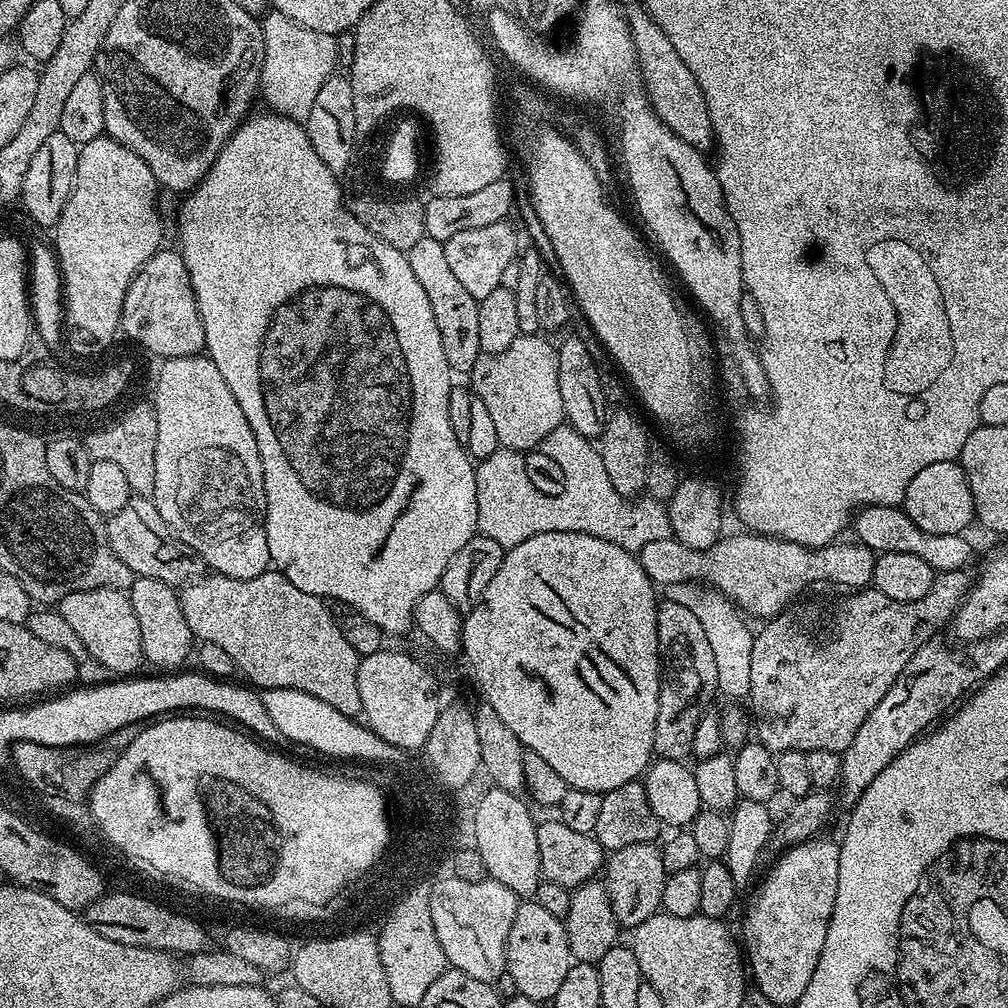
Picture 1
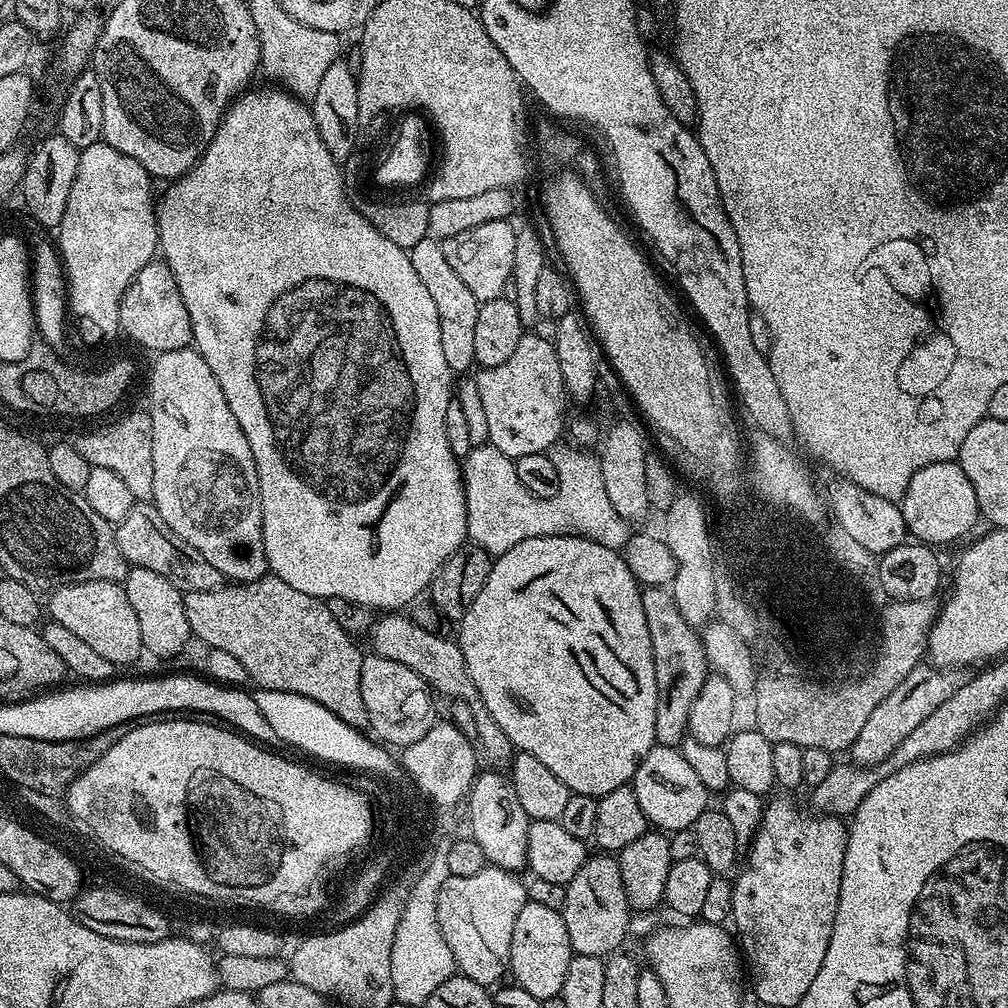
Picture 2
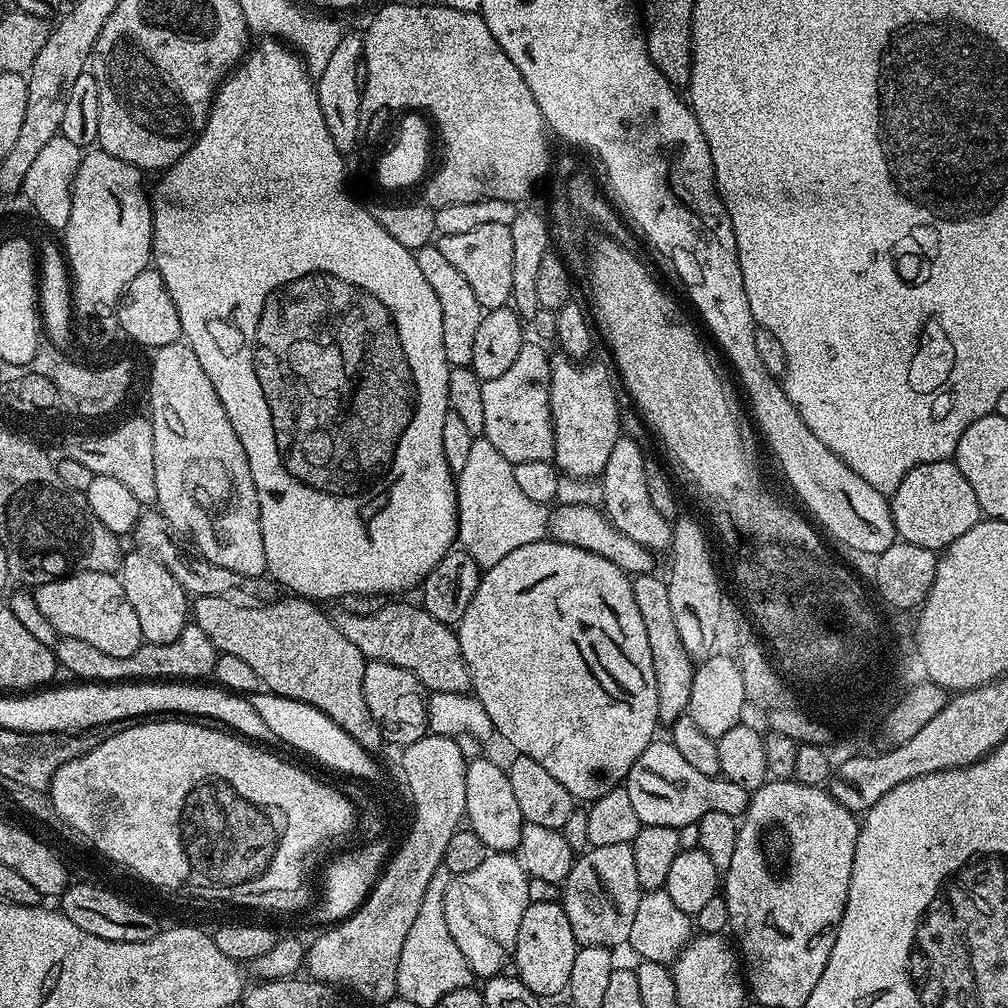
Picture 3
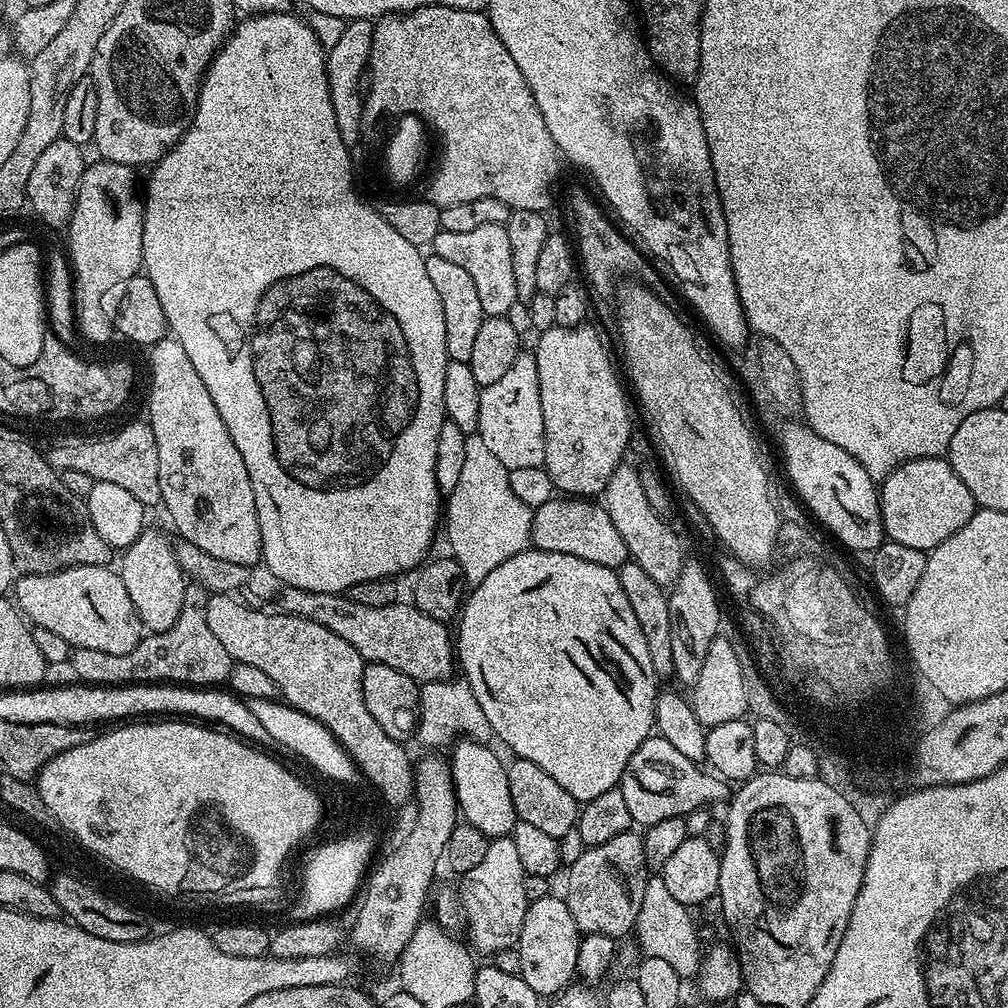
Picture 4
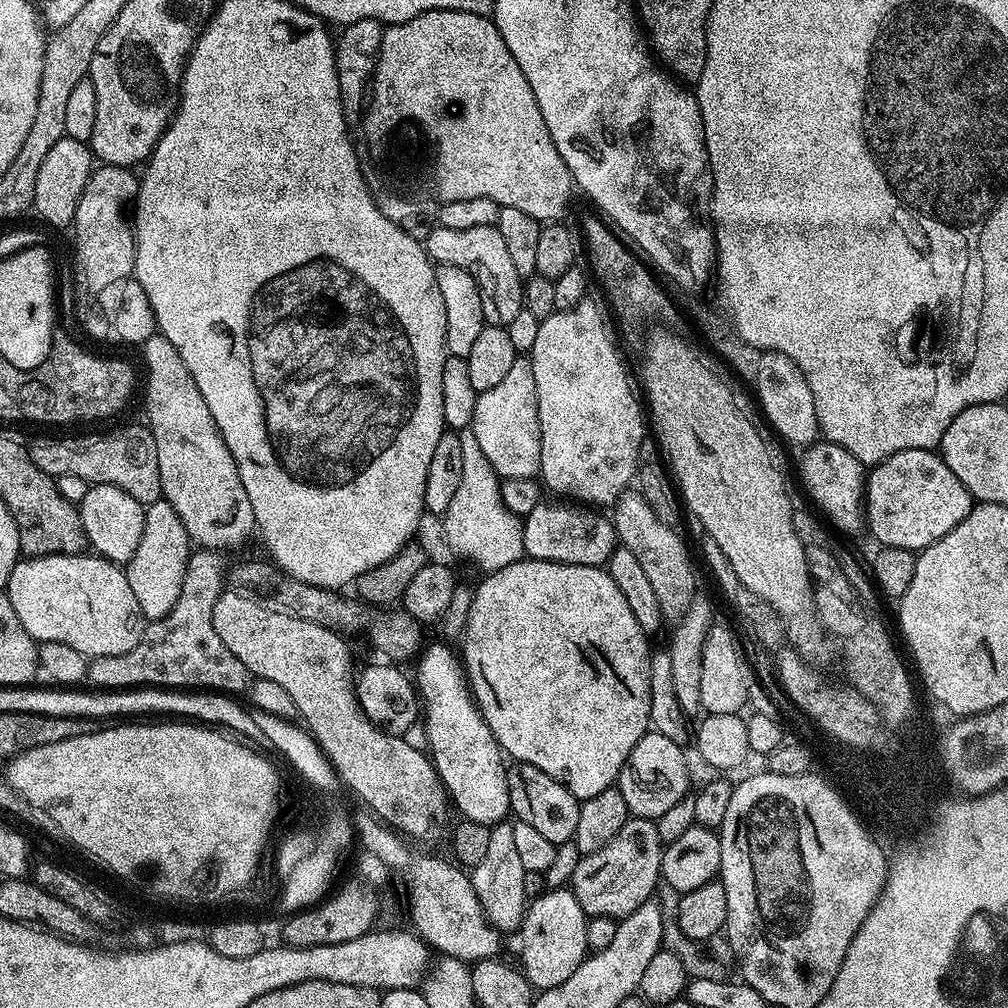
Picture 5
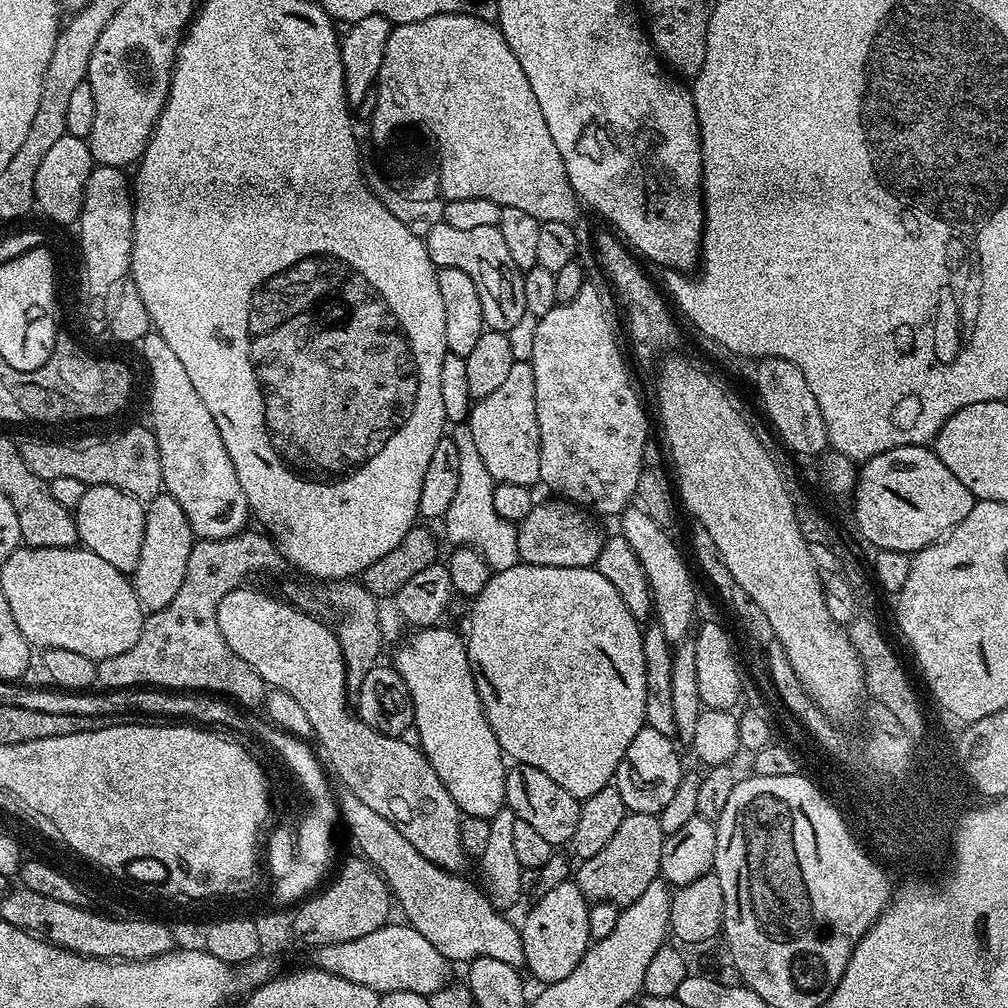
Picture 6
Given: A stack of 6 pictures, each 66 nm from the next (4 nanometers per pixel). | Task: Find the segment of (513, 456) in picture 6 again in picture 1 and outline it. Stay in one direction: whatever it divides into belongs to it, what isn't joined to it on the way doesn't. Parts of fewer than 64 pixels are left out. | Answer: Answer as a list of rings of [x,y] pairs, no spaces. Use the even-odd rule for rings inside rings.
[[[521,334],[514,338],[514,342],[510,342],[510,346],[506,346],[506,350],[498,354],[481,354],[478,362],[474,362],[470,379],[475,399],[486,405],[486,410],[498,429],[498,442],[502,448],[513,448],[521,454],[539,449],[547,441],[549,434],[565,423],[562,394],[558,390],[558,349],[550,346],[543,335]]]

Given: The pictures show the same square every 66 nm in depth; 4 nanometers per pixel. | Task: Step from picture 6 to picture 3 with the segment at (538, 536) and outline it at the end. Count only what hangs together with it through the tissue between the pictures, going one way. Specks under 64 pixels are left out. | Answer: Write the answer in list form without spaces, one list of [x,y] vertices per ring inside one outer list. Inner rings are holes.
[[[557,503],[548,513],[548,536],[562,542],[566,546],[578,546],[582,550],[590,550],[618,566],[618,570],[632,576],[641,576],[644,572],[652,572],[654,553],[646,546],[638,546],[634,538],[626,538],[608,521],[607,516],[599,507],[592,504],[561,504]]]

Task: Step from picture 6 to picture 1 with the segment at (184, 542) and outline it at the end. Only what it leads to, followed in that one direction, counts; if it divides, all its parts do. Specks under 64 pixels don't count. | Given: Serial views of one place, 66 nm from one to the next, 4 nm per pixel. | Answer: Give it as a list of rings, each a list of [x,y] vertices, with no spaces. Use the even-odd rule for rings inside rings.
[[[135,577],[126,595],[134,606],[134,618],[138,618],[138,634],[142,634],[142,650],[144,659],[156,670],[180,670],[194,652],[194,637],[190,626],[186,626],[186,614],[182,614],[182,606],[177,589],[166,582],[158,582],[158,578]]]

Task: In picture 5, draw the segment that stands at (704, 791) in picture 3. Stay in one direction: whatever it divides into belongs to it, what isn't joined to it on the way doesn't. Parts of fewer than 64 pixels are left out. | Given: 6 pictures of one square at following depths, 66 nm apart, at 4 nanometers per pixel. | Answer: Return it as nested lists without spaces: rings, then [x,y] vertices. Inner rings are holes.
[[[649,730],[635,744],[630,757],[624,763],[618,781],[622,798],[625,799],[629,813],[635,819],[655,821],[687,797],[688,766],[683,752],[681,745],[655,730]]]

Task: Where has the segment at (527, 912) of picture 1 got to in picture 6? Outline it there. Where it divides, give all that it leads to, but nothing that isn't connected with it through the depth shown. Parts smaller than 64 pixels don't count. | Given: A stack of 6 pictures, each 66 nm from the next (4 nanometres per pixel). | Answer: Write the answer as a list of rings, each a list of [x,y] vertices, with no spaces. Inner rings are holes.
[[[566,879],[561,885],[555,886],[550,893],[537,899],[529,910],[524,924],[519,925],[524,951],[523,967],[528,968],[527,975],[540,980],[541,985],[562,982],[566,974],[582,962],[582,958],[590,947],[588,934],[588,909],[589,901],[584,899],[580,888],[571,879]]]

